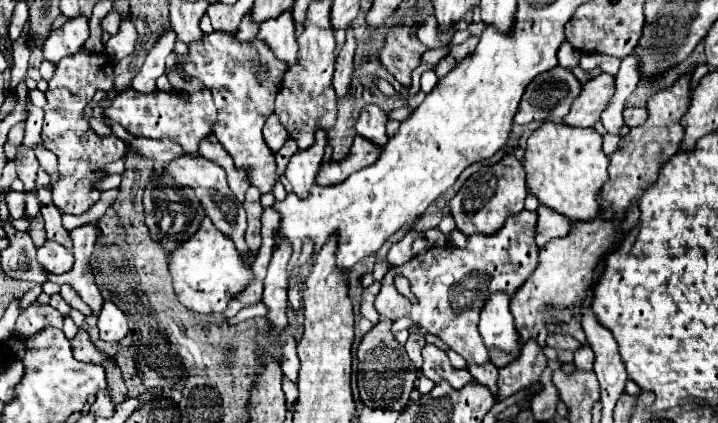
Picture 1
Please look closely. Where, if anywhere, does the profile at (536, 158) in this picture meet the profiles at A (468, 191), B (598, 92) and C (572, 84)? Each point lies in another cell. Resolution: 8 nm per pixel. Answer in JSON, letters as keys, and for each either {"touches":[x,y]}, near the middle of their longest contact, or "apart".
{"A":{"touches":[525,174]},"B":{"touches":[575,127]},"C":{"touches":[551,121]}}

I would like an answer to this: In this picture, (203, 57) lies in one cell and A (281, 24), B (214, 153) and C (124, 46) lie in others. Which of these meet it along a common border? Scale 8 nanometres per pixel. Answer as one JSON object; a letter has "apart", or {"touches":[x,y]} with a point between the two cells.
{"A":{"touches":[272,51]},"B":{"touches":[224,150]},"C":"apart"}

